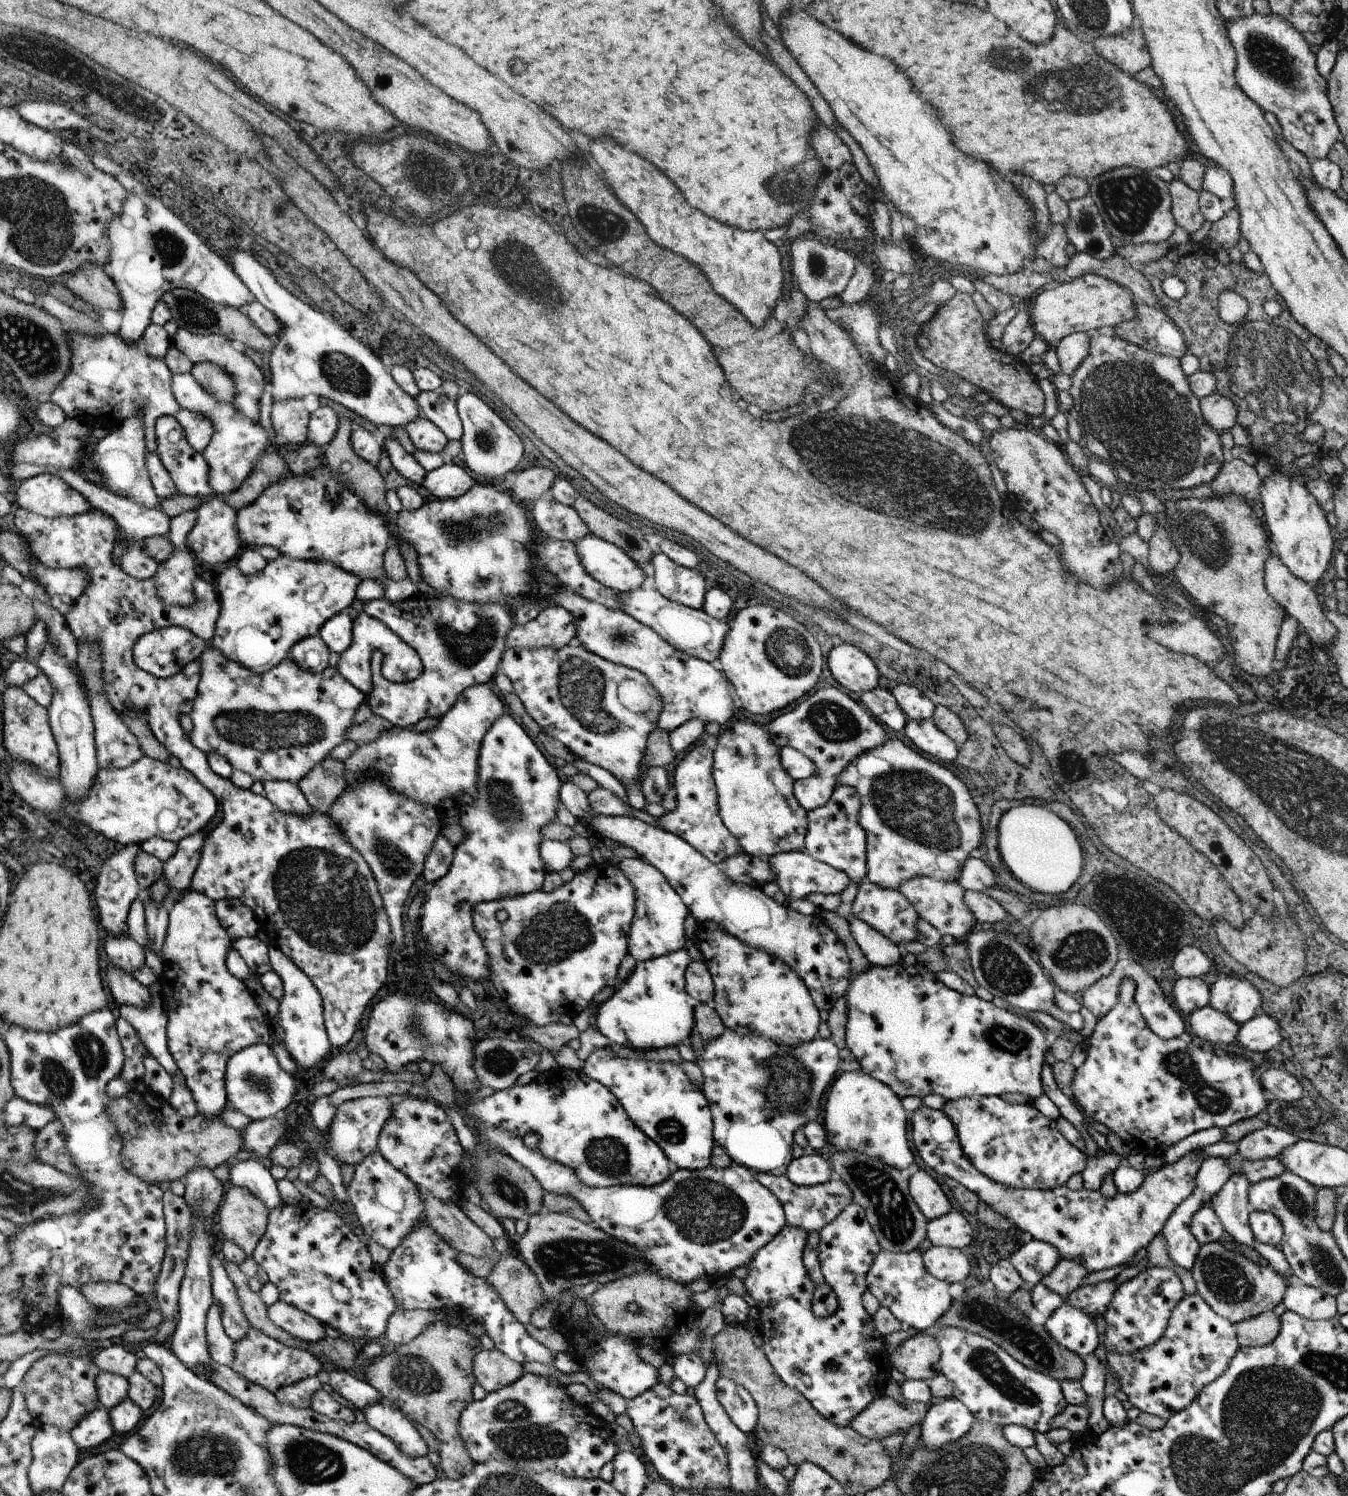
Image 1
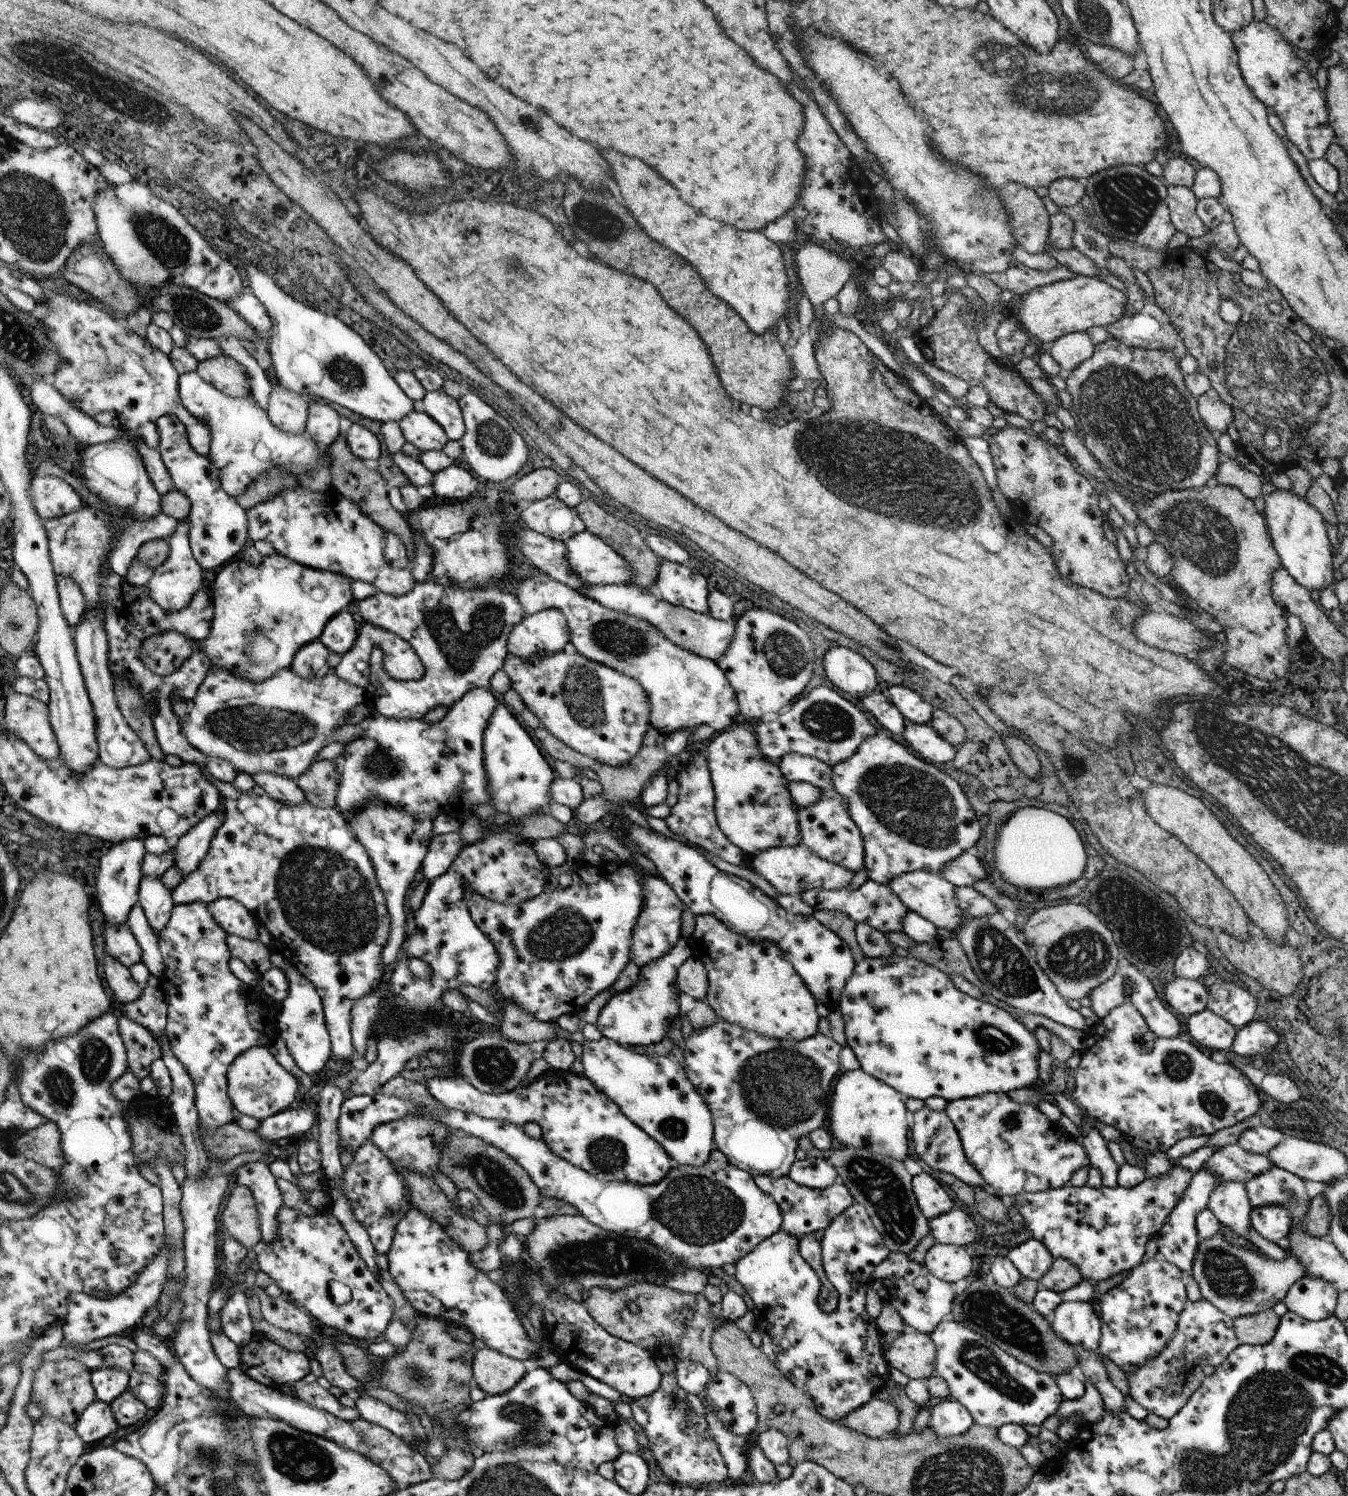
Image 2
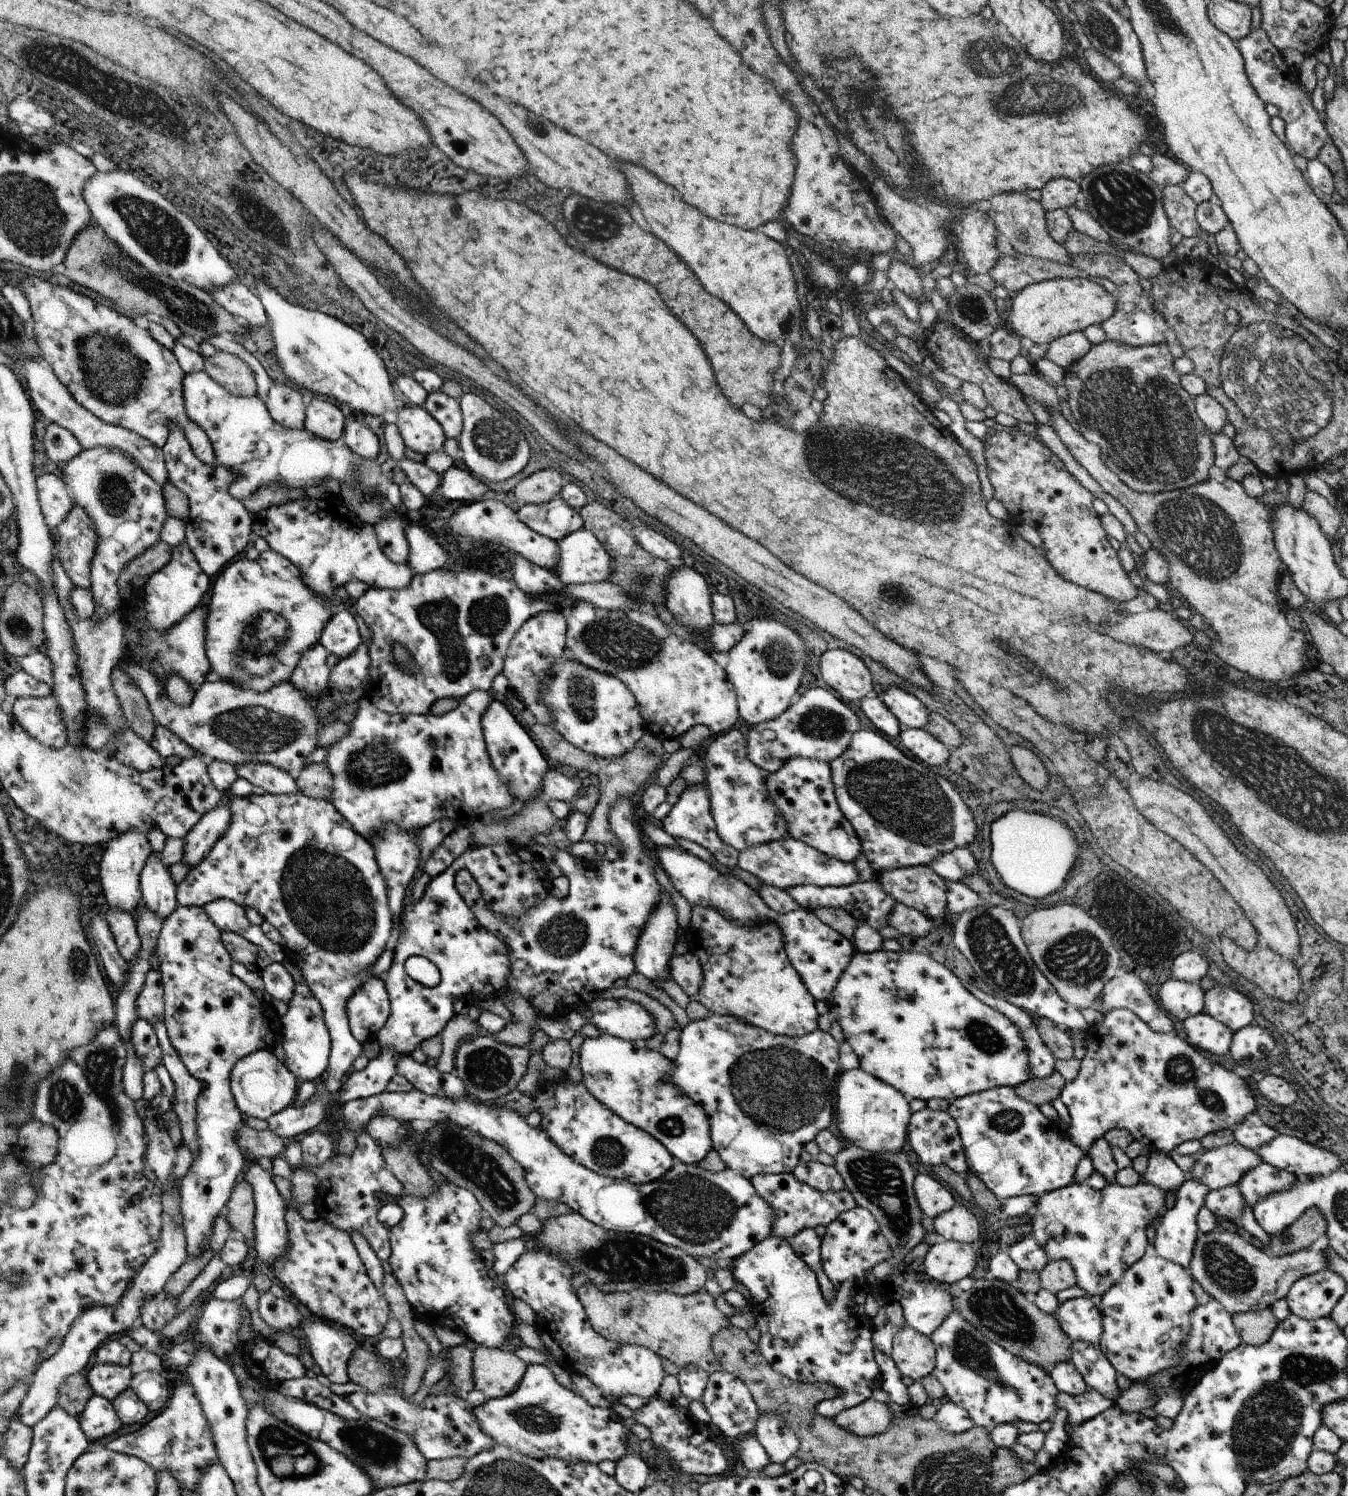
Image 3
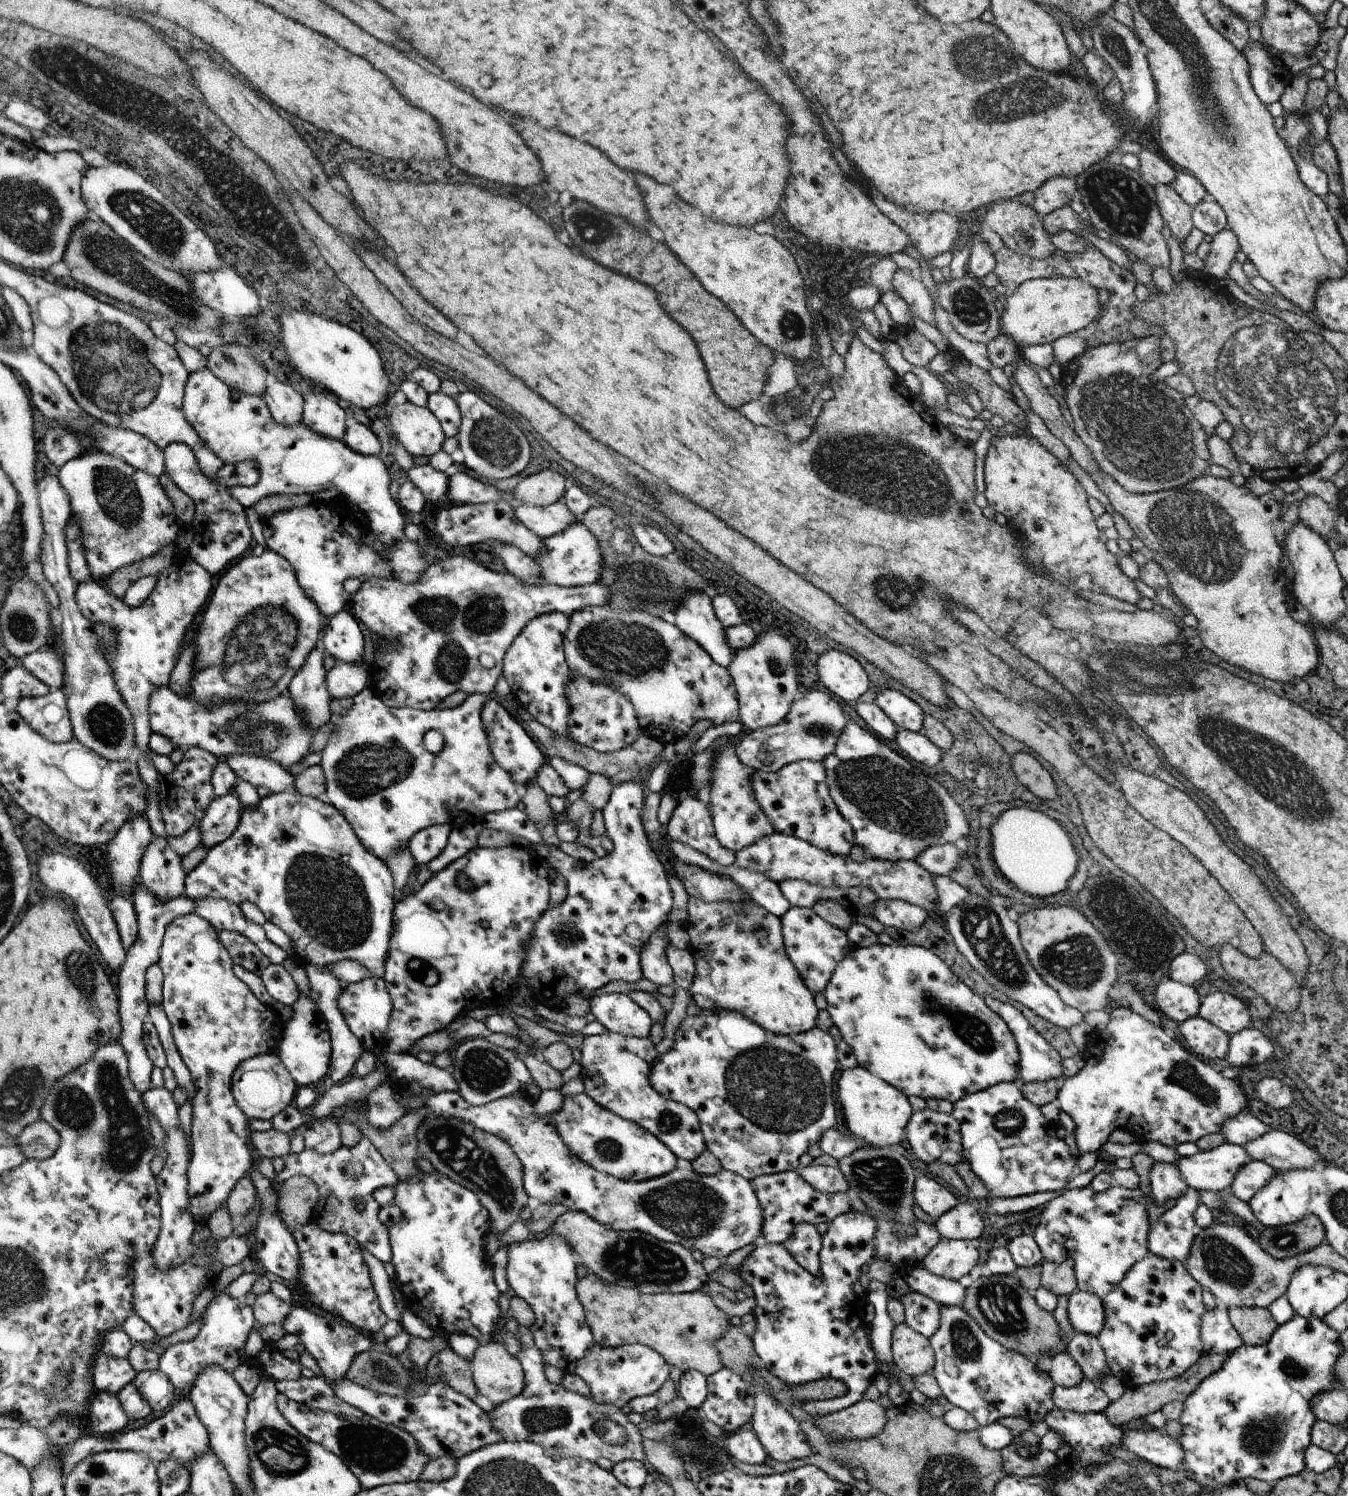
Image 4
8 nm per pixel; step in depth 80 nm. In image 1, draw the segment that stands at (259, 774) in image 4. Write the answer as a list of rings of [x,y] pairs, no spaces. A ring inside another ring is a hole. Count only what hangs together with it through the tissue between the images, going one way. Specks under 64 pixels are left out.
[[[264,781],[262,784],[267,797],[281,811],[290,815],[310,815],[314,812],[311,803],[307,801],[298,783],[292,781]]]

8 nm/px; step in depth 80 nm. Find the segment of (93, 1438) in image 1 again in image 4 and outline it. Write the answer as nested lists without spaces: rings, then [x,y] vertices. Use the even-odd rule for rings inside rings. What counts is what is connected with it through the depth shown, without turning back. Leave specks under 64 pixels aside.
[[[100,1391],[91,1402],[91,1413],[84,1425],[92,1434],[120,1433],[128,1424],[128,1415],[117,1395]]]

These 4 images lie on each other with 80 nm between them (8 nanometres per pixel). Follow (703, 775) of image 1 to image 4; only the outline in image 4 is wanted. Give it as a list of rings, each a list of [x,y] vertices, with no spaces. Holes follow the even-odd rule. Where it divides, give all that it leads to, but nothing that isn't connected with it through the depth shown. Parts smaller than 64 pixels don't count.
[[[687,794],[678,801],[664,834],[670,840],[681,841],[703,852],[725,867],[735,864],[736,852],[722,846],[715,834],[709,804],[694,794]]]

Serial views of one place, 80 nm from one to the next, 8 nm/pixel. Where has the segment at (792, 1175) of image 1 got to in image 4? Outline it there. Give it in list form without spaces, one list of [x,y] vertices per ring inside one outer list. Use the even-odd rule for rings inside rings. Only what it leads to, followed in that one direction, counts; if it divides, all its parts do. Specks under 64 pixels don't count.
[[[810,1164],[799,1174],[808,1184],[823,1193],[849,1192],[849,1184],[838,1167]]]

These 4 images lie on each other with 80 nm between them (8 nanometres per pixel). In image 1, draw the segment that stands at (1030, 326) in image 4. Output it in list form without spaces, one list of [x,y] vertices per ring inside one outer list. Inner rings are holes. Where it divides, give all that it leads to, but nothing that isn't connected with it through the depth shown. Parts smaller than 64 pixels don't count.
[[[1097,274],[1082,275],[1071,282],[1048,286],[1030,300],[1031,321],[1038,337],[1042,337],[1051,347],[1059,343],[1062,338],[1072,333],[1084,333],[1098,328],[1115,328],[1117,324],[1131,321],[1135,317],[1135,300],[1133,294],[1126,287],[1118,284],[1112,278]]]

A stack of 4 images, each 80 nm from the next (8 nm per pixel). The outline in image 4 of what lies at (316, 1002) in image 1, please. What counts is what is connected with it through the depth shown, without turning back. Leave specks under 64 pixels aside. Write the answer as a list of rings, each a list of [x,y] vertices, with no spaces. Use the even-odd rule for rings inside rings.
[[[300,994],[296,1002],[291,1004],[292,1014],[285,1023],[283,1040],[279,1044],[278,1053],[296,1082],[301,1087],[312,1087],[319,1080],[324,1079],[329,1072],[331,1038],[326,1019],[318,1005],[307,994]]]

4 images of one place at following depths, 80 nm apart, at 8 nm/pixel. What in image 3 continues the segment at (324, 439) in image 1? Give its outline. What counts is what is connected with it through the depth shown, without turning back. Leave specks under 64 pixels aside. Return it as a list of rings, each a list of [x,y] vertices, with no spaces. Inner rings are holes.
[[[307,396],[304,427],[318,438],[339,441],[346,432],[344,414],[334,403],[317,396]]]

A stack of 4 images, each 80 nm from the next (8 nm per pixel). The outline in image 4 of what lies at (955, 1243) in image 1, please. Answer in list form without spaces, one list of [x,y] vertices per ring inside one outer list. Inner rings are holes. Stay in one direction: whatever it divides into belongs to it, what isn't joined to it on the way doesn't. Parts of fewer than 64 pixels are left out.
[[[970,1201],[960,1202],[954,1209],[948,1210],[935,1222],[943,1239],[964,1239],[971,1241],[980,1238],[982,1234],[982,1218],[978,1216],[976,1208],[972,1208]]]

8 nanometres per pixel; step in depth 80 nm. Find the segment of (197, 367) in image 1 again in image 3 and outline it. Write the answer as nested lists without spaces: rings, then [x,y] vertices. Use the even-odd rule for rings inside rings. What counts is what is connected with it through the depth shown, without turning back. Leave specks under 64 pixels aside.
[[[218,351],[205,358],[204,372],[224,390],[240,397],[256,395],[256,382],[250,366],[235,355]]]

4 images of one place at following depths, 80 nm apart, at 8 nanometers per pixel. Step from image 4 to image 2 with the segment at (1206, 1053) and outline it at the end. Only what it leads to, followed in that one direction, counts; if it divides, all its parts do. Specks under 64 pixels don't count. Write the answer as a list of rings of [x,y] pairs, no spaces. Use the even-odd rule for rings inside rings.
[[[1206,1007],[1188,1018],[1186,1030],[1199,1046],[1230,1050],[1236,1028]]]

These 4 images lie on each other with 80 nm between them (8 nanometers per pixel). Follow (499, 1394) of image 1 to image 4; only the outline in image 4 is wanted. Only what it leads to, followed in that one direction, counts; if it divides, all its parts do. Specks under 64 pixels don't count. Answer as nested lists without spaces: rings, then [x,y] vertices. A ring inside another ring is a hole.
[[[520,1326],[518,1338],[521,1350],[516,1357],[523,1365],[526,1382],[519,1395],[495,1405],[488,1412],[491,1428],[499,1432],[504,1440],[532,1441],[534,1444],[555,1450],[560,1455],[570,1458],[588,1458],[589,1461],[596,1462],[598,1458],[606,1457],[614,1464],[626,1459],[646,1461],[647,1455],[643,1449],[644,1438],[638,1432],[636,1425],[628,1422],[628,1417],[622,1413],[619,1407],[610,1403],[598,1404],[592,1398],[589,1399],[580,1393],[568,1391],[562,1385],[550,1383],[544,1375],[544,1364],[540,1361],[541,1352],[531,1337],[531,1331]],[[599,1414],[619,1424],[625,1430],[626,1440],[623,1445],[599,1443],[597,1432],[594,1430]]]

